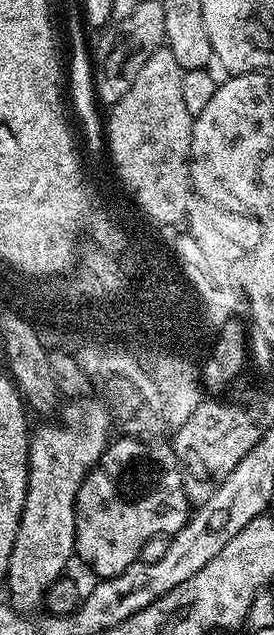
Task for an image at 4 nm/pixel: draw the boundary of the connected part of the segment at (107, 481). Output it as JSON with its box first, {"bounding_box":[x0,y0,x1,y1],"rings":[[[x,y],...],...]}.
{"bounding_box":[75,439,189,579],"rings":[[[131,439],[105,449],[98,463],[93,465],[84,482],[80,484],[76,496],[75,556],[81,557],[100,579],[126,571],[126,567],[137,561],[147,541],[176,534],[189,520],[188,496],[178,491],[181,485],[176,485],[174,481],[164,485],[160,493],[152,495],[152,499],[146,499],[146,503],[132,503],[130,499],[126,501],[126,495],[122,495],[126,493],[126,489],[116,487],[118,473],[112,471],[122,469],[126,465],[126,459],[134,447],[135,442]]]}

